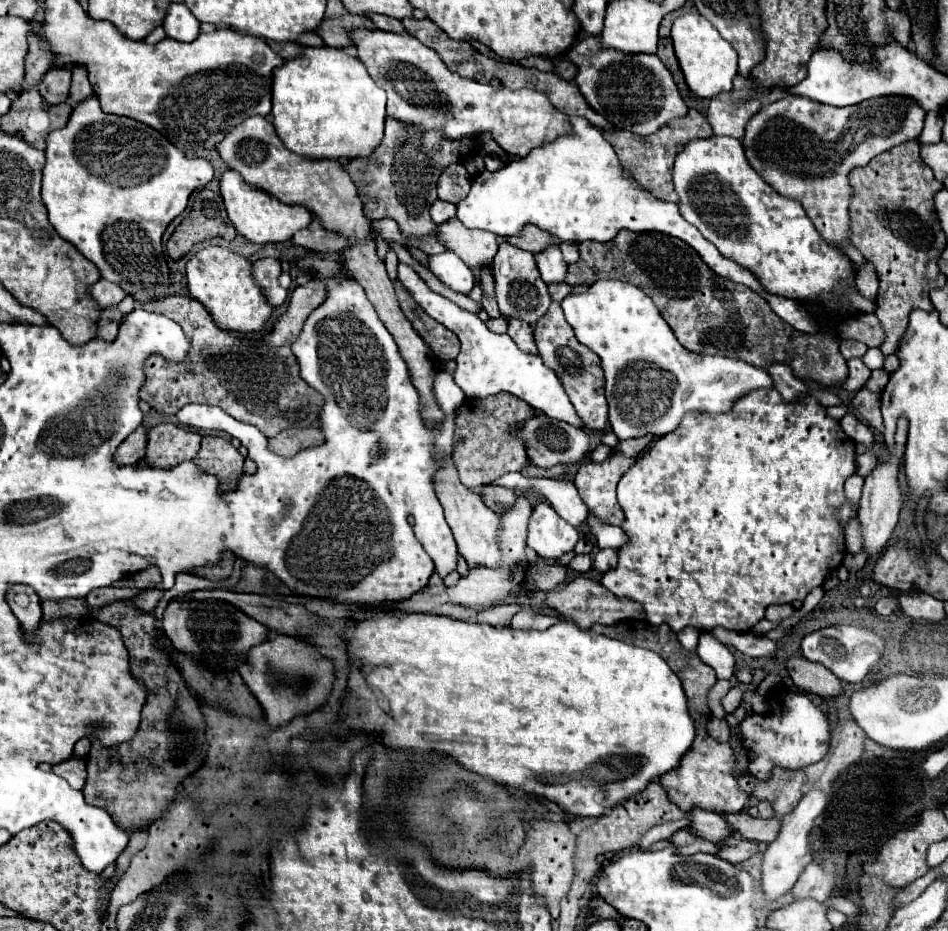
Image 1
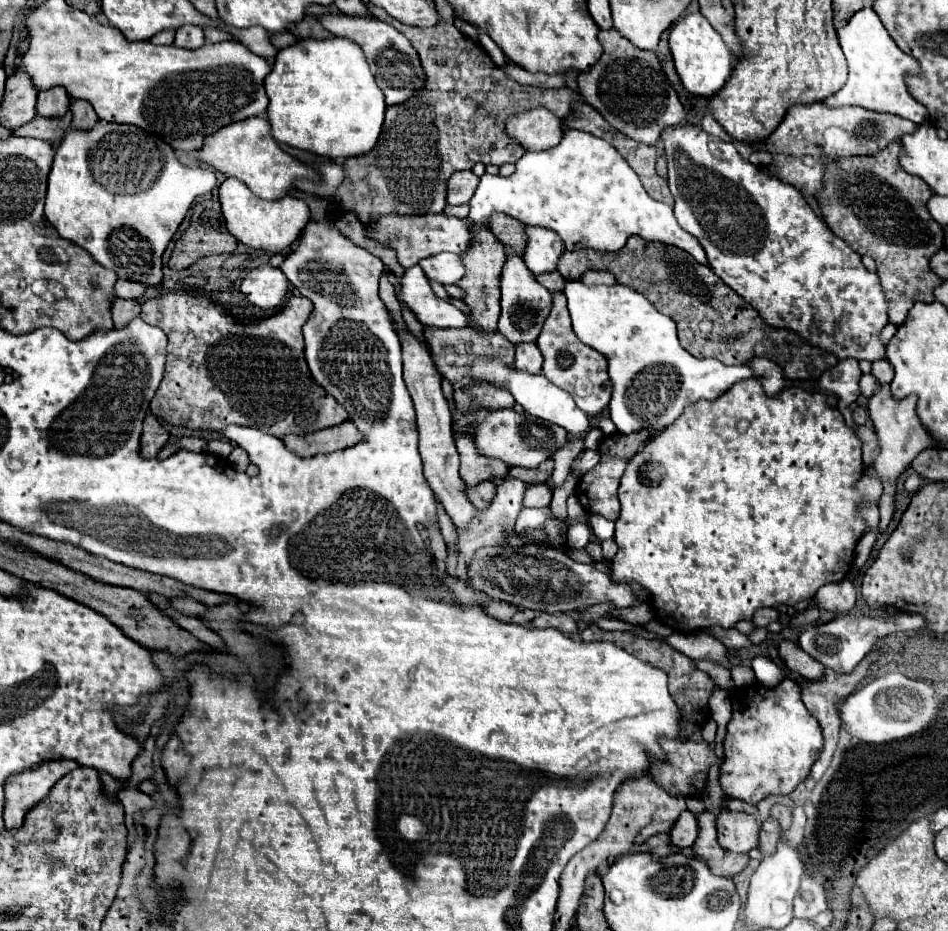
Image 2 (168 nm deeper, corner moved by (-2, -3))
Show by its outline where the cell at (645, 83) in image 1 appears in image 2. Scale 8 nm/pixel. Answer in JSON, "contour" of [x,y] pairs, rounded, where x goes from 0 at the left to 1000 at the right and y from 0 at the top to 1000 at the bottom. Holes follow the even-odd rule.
{"contour":[[[650,31],[633,33],[631,44],[637,50],[633,66],[622,76],[610,81],[614,106],[631,117],[631,121],[635,121],[635,126],[660,147],[673,154],[692,156],[698,139],[703,134],[717,134],[724,124],[713,98],[696,72],[692,57],[665,48],[665,44],[654,40]]]}

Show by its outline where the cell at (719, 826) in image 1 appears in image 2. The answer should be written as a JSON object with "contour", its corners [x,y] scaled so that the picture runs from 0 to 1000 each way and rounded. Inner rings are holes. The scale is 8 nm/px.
{"contour":[[[719,871],[707,893],[707,908],[711,908],[713,912],[730,910],[734,903],[734,897],[736,897],[736,886],[734,886],[732,873]]]}

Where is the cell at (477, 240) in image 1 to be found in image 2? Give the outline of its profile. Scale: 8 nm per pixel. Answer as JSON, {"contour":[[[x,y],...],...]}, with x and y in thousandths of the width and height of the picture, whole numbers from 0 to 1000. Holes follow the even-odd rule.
{"contour":[[[454,229],[454,231],[403,231],[395,242],[390,242],[390,250],[395,250],[395,259],[411,259],[418,270],[420,282],[430,289],[437,287],[443,278],[462,274],[466,270],[475,272],[489,272],[496,263],[498,250],[489,235],[475,233],[468,229]]]}

